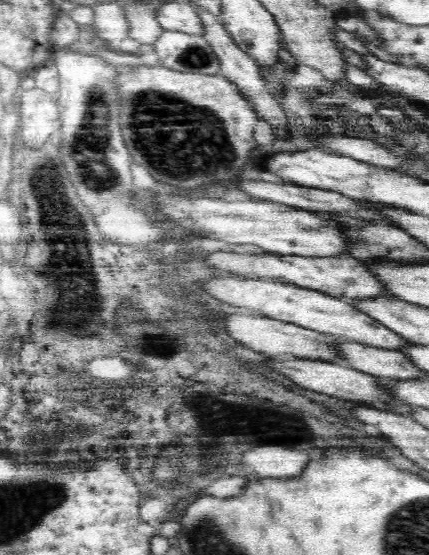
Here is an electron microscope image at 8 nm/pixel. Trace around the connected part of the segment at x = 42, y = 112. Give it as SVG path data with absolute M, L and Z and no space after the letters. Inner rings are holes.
M39 89L21 93L19 135L23 139L23 147L41 147L49 135L53 135L59 109L51 96Z

